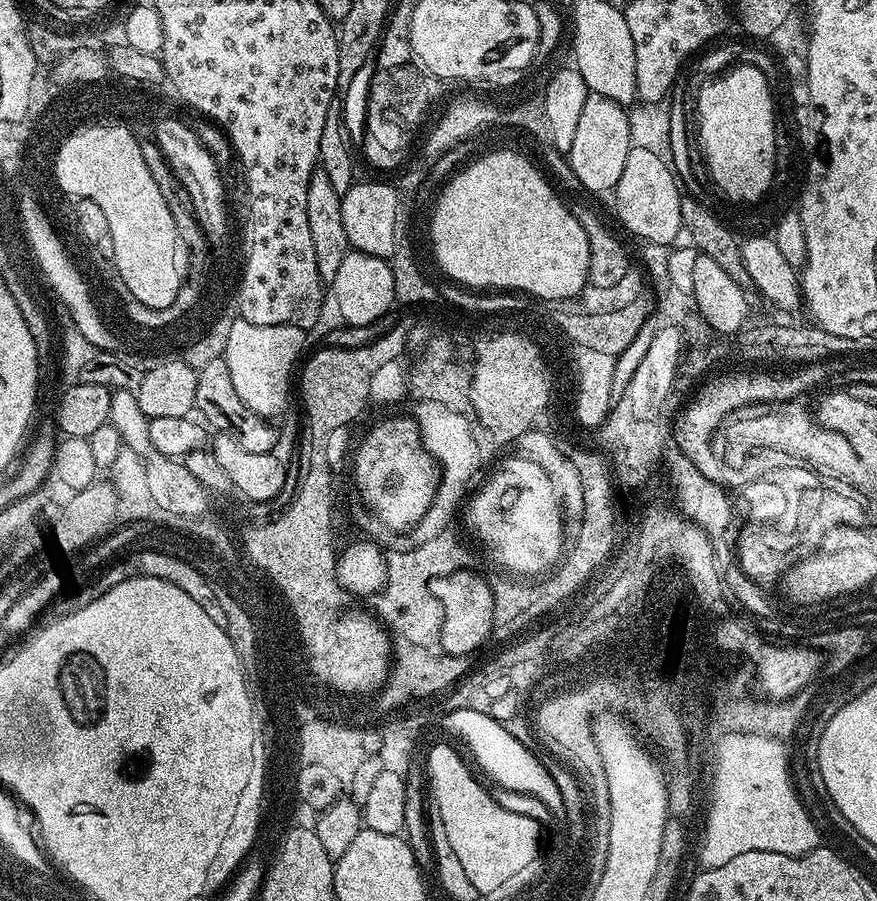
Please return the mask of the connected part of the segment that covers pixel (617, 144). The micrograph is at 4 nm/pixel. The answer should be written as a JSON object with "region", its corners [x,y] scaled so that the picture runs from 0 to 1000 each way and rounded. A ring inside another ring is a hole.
{"region":[[[672,102],[655,148],[655,162],[650,162],[645,170],[658,202],[670,213],[697,214],[705,198],[709,198],[709,184],[714,184],[714,171],[721,163],[717,125],[713,117],[681,102]]]}

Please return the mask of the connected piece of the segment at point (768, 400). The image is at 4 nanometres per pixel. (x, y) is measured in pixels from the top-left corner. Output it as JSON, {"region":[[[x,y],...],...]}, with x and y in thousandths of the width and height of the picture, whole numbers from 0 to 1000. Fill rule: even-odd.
{"region":[[[922,403],[920,406],[909,407],[905,413],[885,413],[879,417],[876,413],[826,413],[822,417],[812,415],[797,427],[798,440],[790,438],[786,446],[789,451],[789,471],[784,471],[784,507],[791,517],[796,519],[810,533],[827,544],[843,544],[851,536],[838,521],[827,514],[824,505],[820,501],[812,498],[812,483],[818,483],[819,476],[836,461],[838,453],[848,453],[852,448],[883,448],[889,451],[897,445],[911,445],[925,431],[934,432],[941,425],[940,421],[933,420],[935,415],[946,415],[943,403]]]}

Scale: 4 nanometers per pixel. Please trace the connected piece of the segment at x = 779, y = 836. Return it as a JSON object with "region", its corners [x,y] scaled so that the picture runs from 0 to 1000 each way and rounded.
{"region":[[[830,814],[820,819],[816,828],[816,876],[812,879],[807,916],[803,919],[803,938],[798,941],[798,954],[803,963],[828,961],[832,952],[842,952],[842,948],[855,948],[855,943],[918,950],[936,936],[935,923],[929,912],[921,907],[899,862],[899,839],[894,836],[895,827],[888,820],[867,814]]]}

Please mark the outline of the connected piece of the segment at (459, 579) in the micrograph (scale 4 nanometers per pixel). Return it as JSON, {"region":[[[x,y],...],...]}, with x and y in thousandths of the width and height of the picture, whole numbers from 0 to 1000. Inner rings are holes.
{"region":[[[528,630],[513,635],[490,647],[490,655],[505,668],[507,676],[503,697],[503,717],[513,729],[532,728],[540,725],[556,708],[563,696],[564,668],[562,655],[554,642],[540,636],[539,632]]]}

